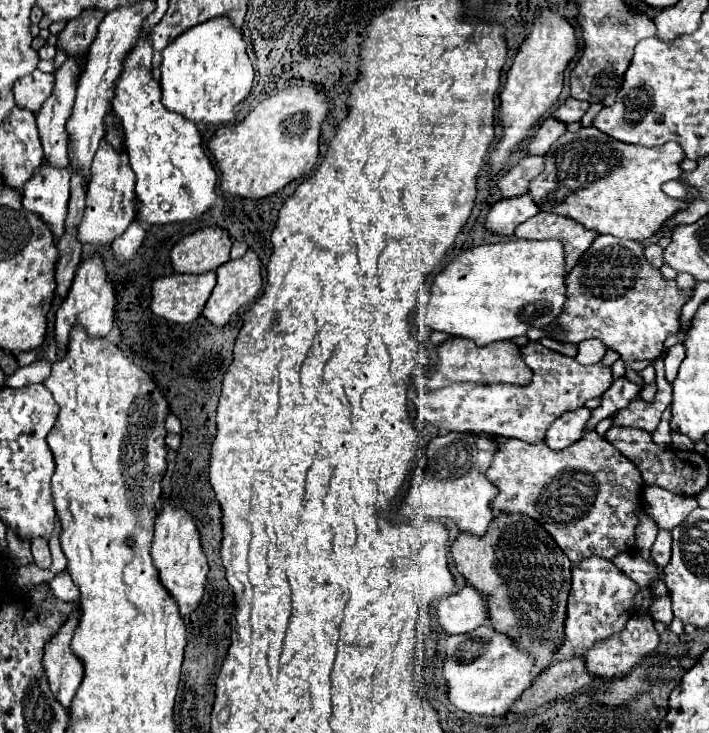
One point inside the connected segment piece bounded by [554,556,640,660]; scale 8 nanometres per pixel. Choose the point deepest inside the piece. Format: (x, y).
(601, 601)

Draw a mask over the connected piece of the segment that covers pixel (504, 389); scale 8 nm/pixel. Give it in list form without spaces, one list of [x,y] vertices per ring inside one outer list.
[[[540,342],[526,344],[522,348],[522,356],[534,372],[534,378],[528,386],[460,382],[448,388],[422,392],[414,398],[420,416],[436,428],[444,430],[482,432],[538,444],[544,440],[548,428],[558,416],[584,406],[590,398],[600,398],[612,386],[612,368],[604,366],[602,362],[584,366],[576,358],[544,348]]]

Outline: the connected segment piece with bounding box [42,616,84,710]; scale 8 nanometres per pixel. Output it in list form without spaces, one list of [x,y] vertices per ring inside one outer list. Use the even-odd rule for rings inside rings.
[[[70,616],[64,622],[60,632],[46,644],[44,662],[42,662],[46,676],[48,676],[50,690],[66,710],[70,708],[70,702],[84,676],[80,660],[70,650],[76,624],[78,624],[76,616]]]

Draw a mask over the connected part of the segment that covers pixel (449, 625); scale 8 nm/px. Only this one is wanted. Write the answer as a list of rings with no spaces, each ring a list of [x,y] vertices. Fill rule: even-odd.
[[[464,586],[460,592],[440,600],[436,612],[446,634],[472,632],[488,622],[488,596],[472,586]]]

